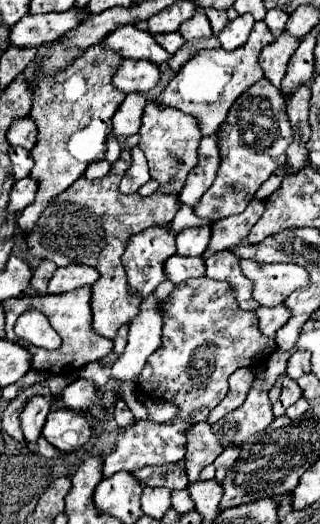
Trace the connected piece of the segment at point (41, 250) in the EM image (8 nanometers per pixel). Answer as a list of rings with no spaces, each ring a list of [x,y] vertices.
[[[125,152],[113,164],[111,172],[99,180],[79,178],[71,188],[59,194],[43,210],[35,228],[27,232],[29,252],[37,258],[49,258],[57,266],[65,266],[65,258],[73,264],[95,266],[101,278],[93,284],[91,310],[93,330],[101,336],[115,338],[119,326],[129,324],[139,314],[139,298],[127,290],[127,274],[121,266],[121,254],[133,234],[143,232],[155,224],[169,224],[177,214],[177,196],[165,196],[161,192],[143,198],[139,194],[121,194],[119,182],[125,174]]]

